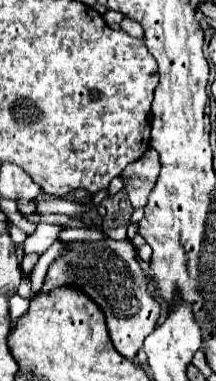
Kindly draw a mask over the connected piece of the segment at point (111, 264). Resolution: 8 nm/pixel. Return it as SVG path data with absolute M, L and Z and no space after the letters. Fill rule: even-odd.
M106 238L106 240L96 240L96 242L68 242L66 252L62 252L50 264L50 268L46 272L46 278L44 278L42 292L46 294L46 292L50 292L54 288L60 288L60 286L72 286L72 288L88 294L88 298L94 300L98 304L98 308L102 308L110 340L112 340L114 348L122 356L126 356L128 360L136 358L136 352L142 348L144 338L156 328L156 320L160 316L160 304L152 296L152 292L148 288L148 282L146 282L146 276L144 276L140 264L138 264L136 250L128 240L116 242L116 240Z

